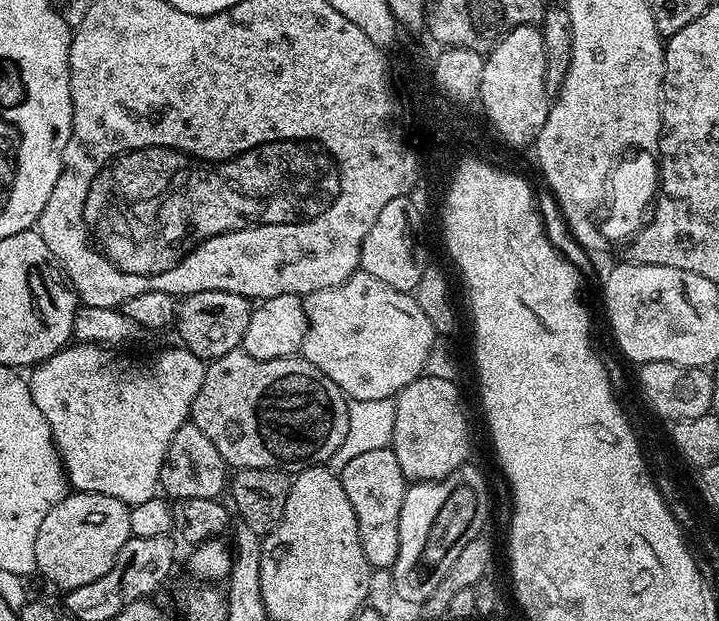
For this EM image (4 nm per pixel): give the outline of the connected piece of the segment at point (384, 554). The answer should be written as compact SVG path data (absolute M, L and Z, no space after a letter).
M391 447L369 450L367 454L358 454L358 458L346 462L338 475L342 490L346 490L346 498L350 498L350 506L354 506L354 518L358 518L358 538L362 542L362 554L366 554L366 562L374 570L392 569L398 558L398 522L402 514L402 498L406 487L402 466L398 466L398 458L392 453Z

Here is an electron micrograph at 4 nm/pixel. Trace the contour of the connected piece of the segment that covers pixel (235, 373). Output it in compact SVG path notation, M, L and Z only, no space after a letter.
M237 350L205 367L202 390L198 390L198 398L194 398L190 420L206 434L206 438L210 438L210 442L214 442L214 450L222 454L229 469L278 468L295 474L315 464L327 465L338 446L342 446L348 429L348 406L349 401L341 388L334 386L334 382L303 355L259 360Z

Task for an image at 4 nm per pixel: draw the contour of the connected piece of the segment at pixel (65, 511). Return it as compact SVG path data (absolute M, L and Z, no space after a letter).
M73 491L46 514L34 541L36 572L44 575L60 590L86 586L86 582L98 582L114 566L118 550L126 546L132 537L130 530L129 505L106 494Z

